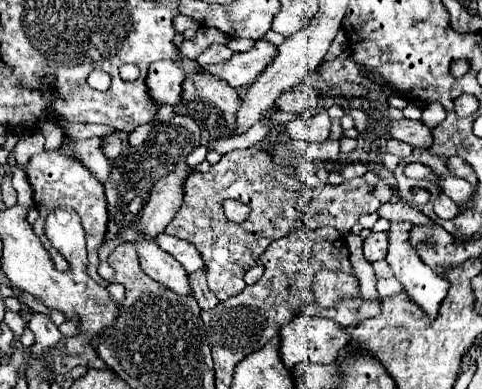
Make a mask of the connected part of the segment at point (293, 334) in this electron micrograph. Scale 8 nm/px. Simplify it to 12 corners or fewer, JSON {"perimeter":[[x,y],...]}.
{"perimeter":[[298,311],[280,329],[280,357],[332,363],[350,335],[332,319]]}

